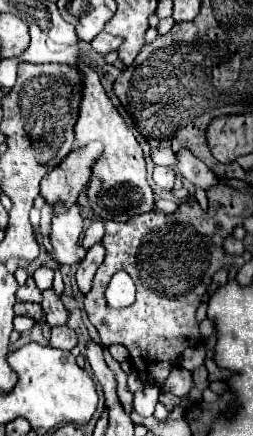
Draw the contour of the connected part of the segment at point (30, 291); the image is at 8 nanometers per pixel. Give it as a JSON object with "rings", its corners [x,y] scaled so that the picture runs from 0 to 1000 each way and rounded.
{"rings":[[[130,635],[107,640],[107,649],[91,658],[75,658],[67,667],[67,690],[130,690],[130,695],[162,695],[162,667],[146,663]]]}

